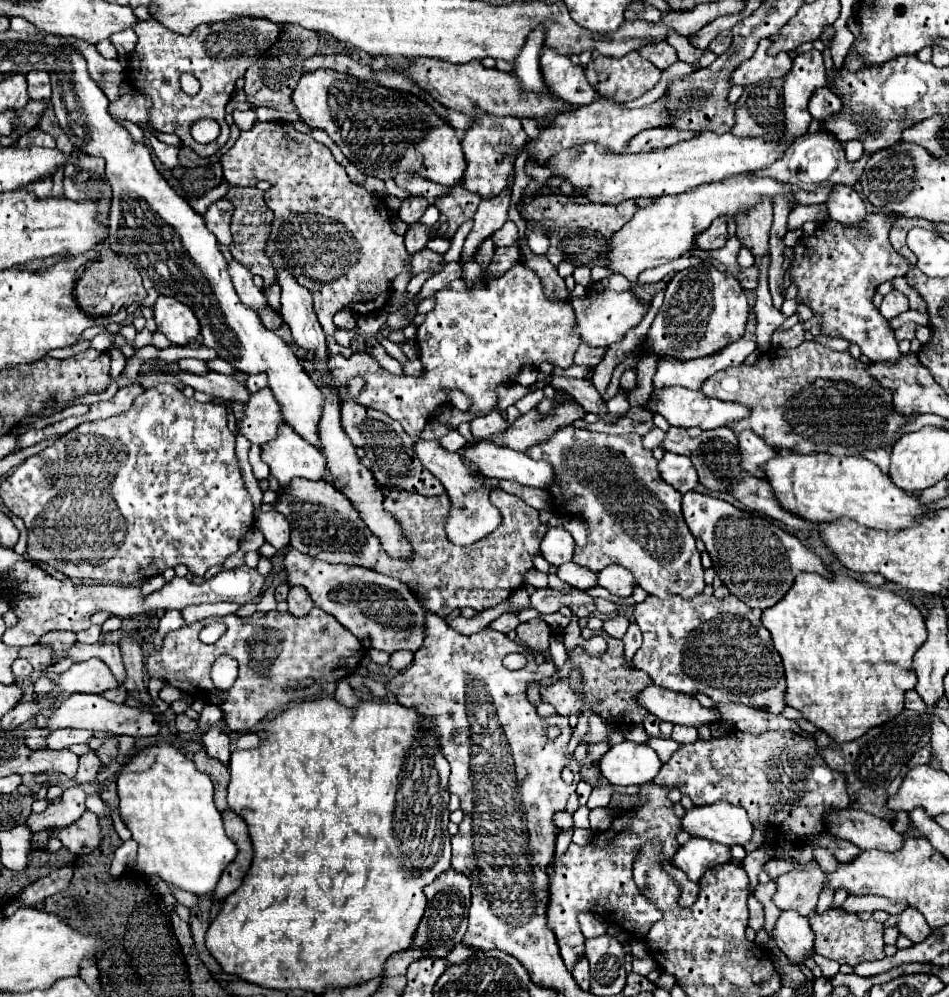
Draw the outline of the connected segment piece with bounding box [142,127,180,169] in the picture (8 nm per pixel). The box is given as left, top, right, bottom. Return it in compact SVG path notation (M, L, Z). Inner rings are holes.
M142 127L142 131L144 131L146 139L150 141L150 145L152 145L156 157L158 157L158 159L168 167L168 169L174 169L174 167L178 165L178 151L180 151L180 147L170 147L170 145L160 143L148 127Z

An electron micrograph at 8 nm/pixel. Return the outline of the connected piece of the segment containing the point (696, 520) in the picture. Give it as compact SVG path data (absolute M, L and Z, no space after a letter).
M690 491L682 497L682 513L692 535L702 537L722 583L732 595L750 607L768 609L770 605L778 603L782 593L790 589L790 581L794 581L798 571L814 571L822 575L828 573L816 553L806 549L794 535L776 527L768 519L736 509L726 501Z

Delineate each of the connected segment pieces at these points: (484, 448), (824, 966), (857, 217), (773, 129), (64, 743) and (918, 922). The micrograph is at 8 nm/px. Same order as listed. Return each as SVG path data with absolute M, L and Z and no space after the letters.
M480 441L468 447L464 455L486 477L514 479L528 487L552 487L556 483L556 471L550 463L536 461L526 453L498 447L490 441Z
M810 955L808 959L814 959L817 965L820 965L823 976L827 979L830 979L838 973L840 965L834 960L824 959L824 957L818 957L818 955Z
M836 185L828 197L828 213L842 225L860 225L866 217L866 203L848 185Z
M782 79L744 87L742 97L736 101L736 123L732 133L738 137L762 137L768 143L782 141L786 133Z
M58 729L58 733L50 733L48 747L66 749L74 743L88 743L92 737L94 737L94 731L88 731L88 729Z
M906 907L904 911L898 913L898 917L900 917L900 921L898 921L896 929L900 931L900 935L908 937L912 943L920 943L932 933L928 929L922 913L918 913L918 909L914 909L914 907Z

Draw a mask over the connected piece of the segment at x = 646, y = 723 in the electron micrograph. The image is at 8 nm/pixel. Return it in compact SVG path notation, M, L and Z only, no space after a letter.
M649 715L643 721L643 727L648 734L648 736L652 735L655 737L664 737L659 729L661 721L654 715Z

